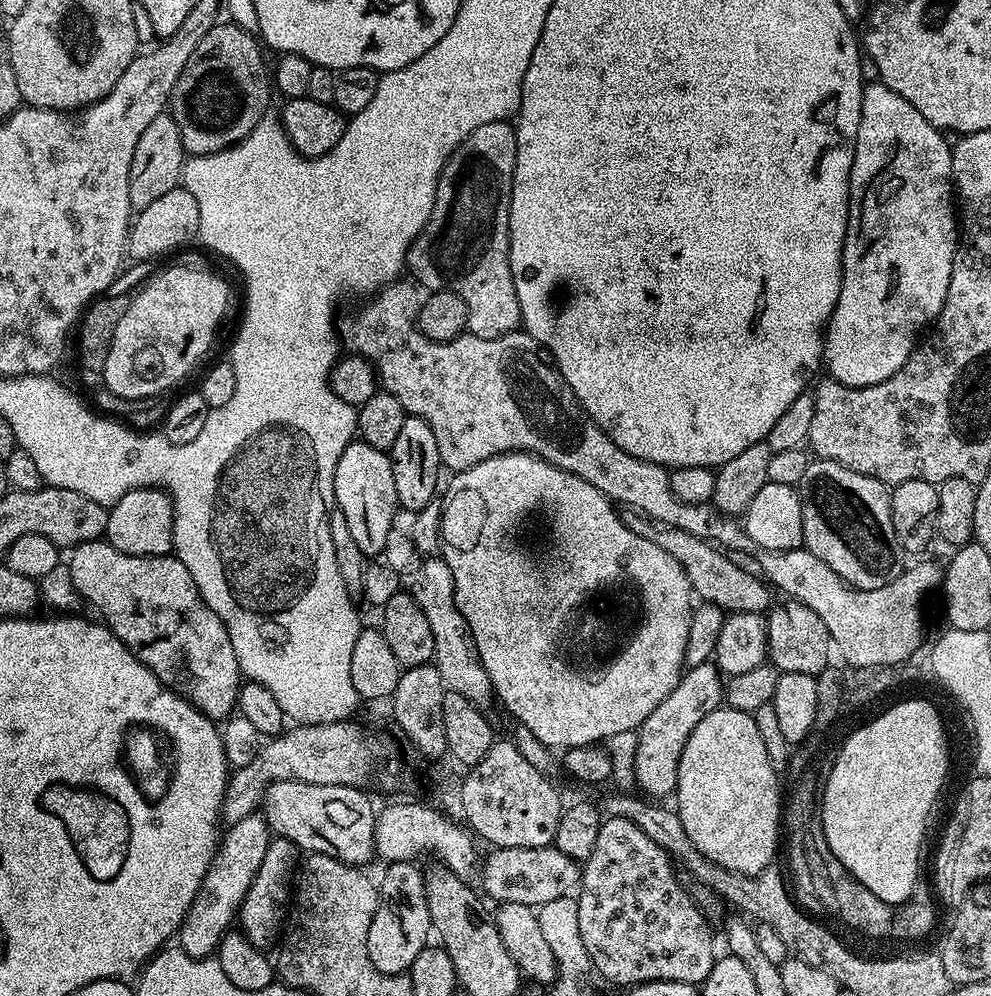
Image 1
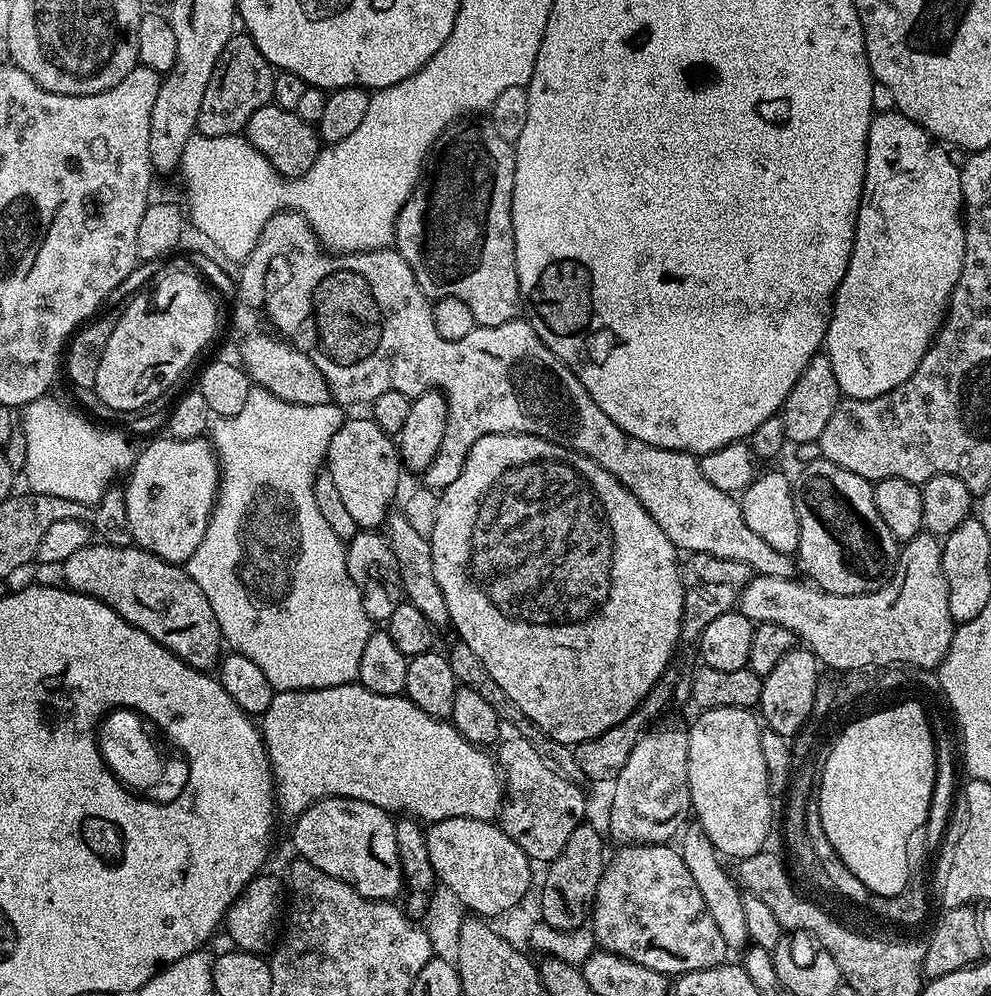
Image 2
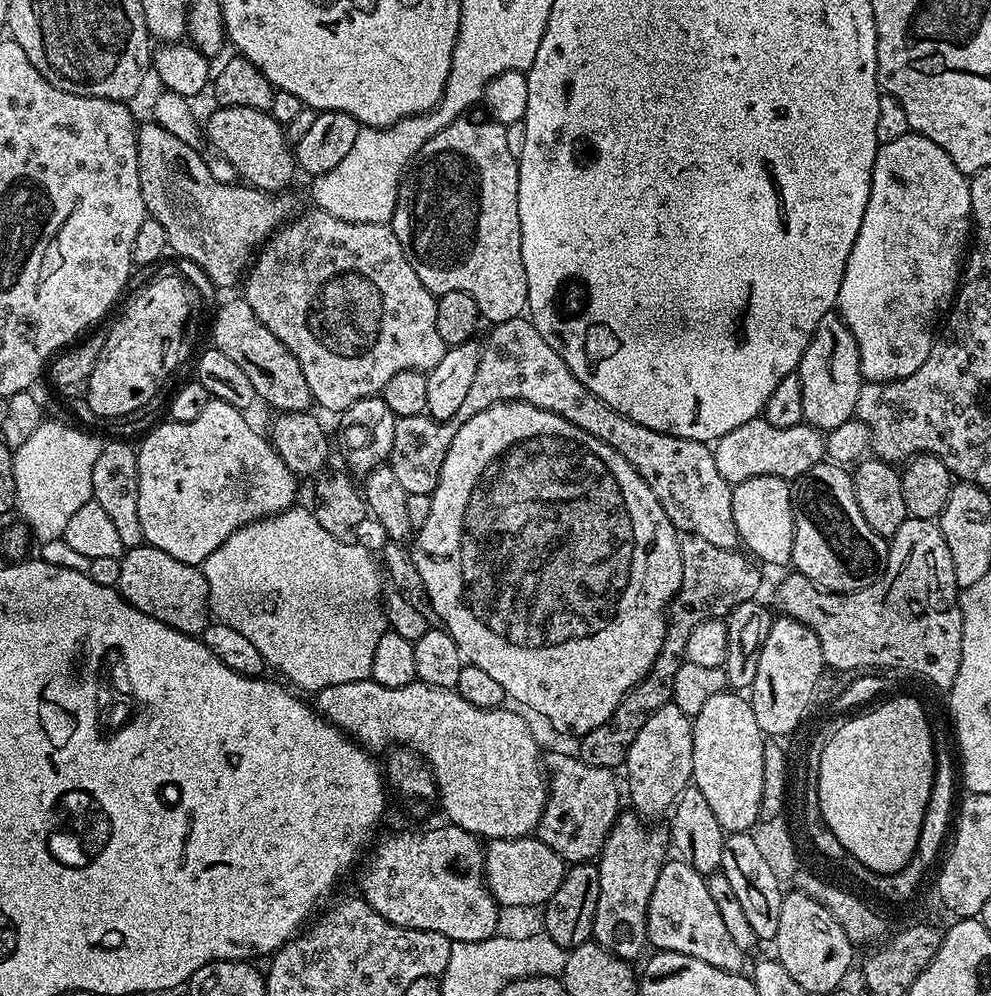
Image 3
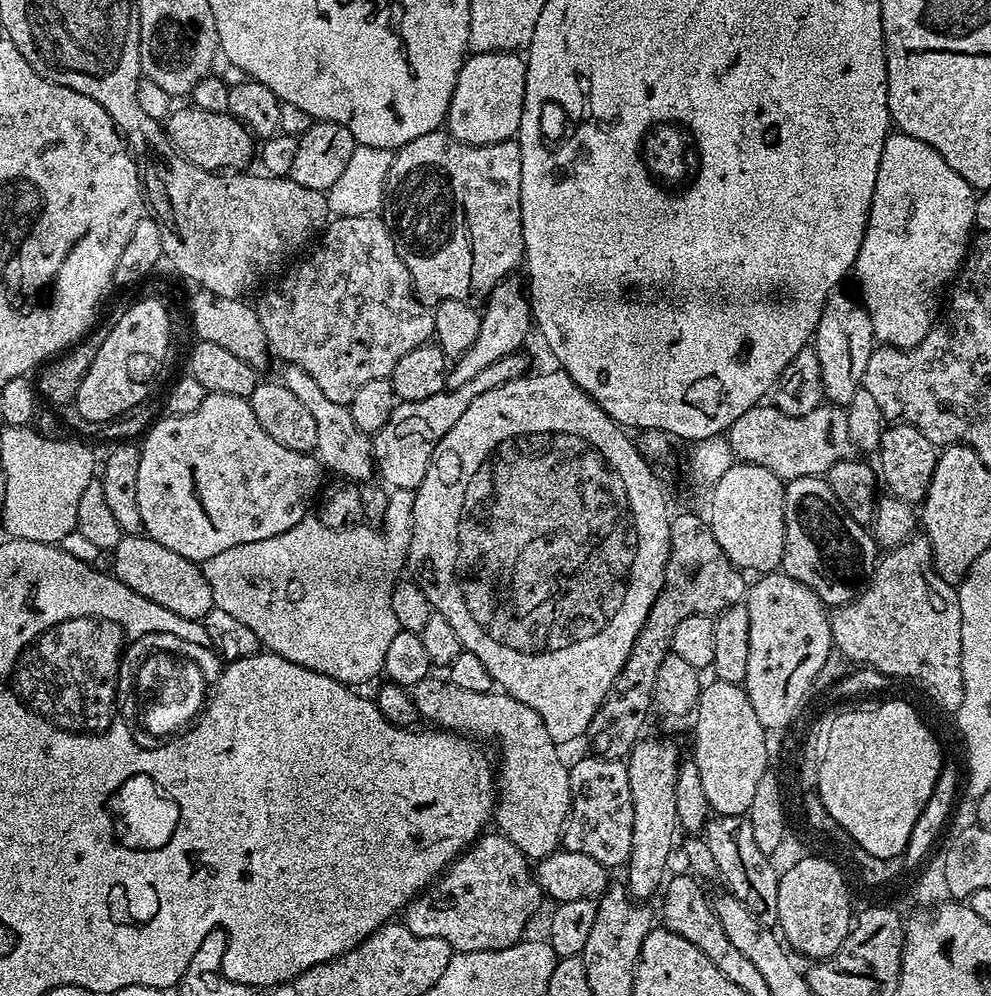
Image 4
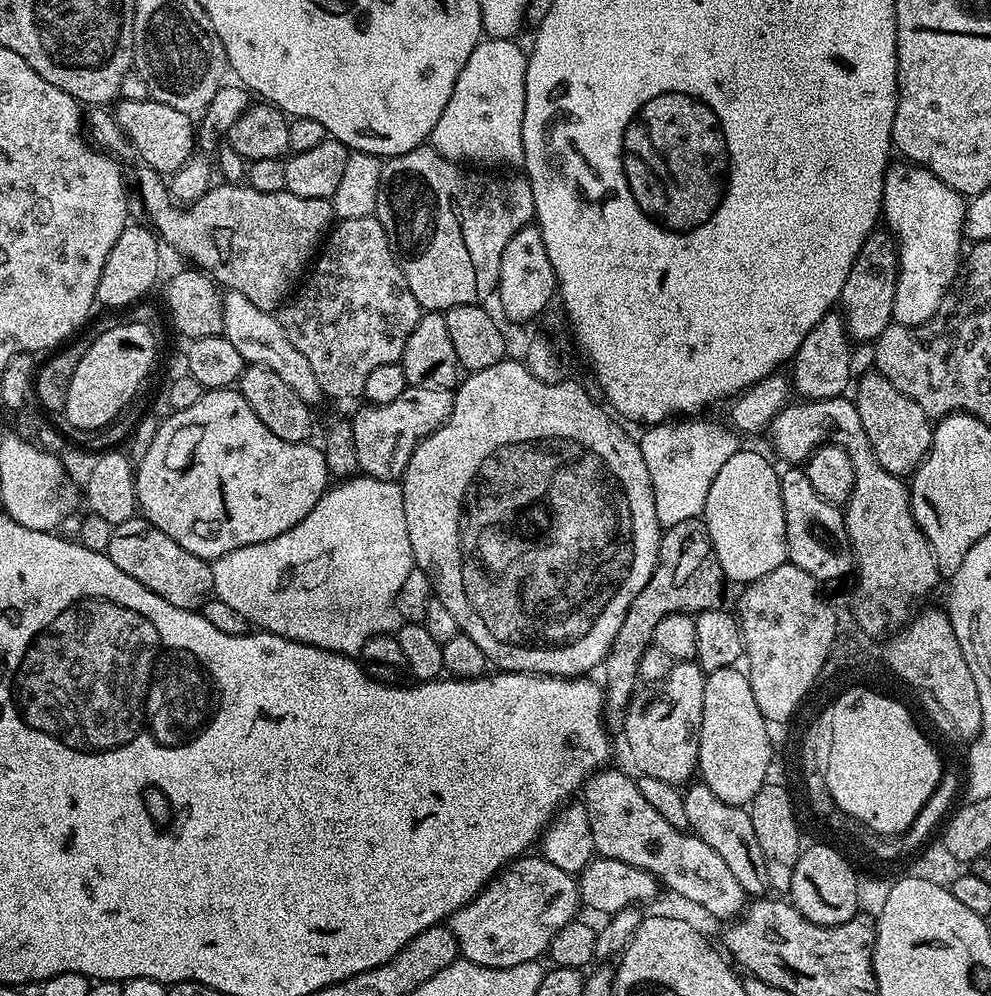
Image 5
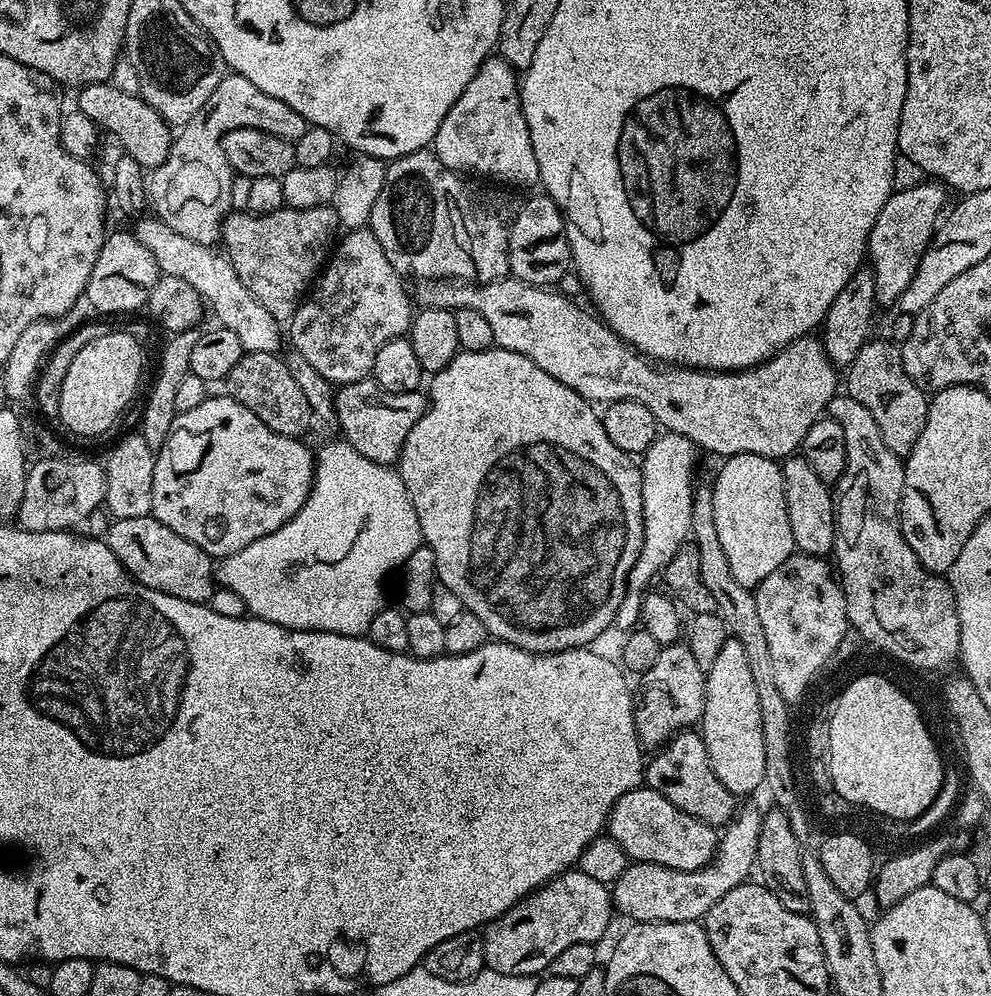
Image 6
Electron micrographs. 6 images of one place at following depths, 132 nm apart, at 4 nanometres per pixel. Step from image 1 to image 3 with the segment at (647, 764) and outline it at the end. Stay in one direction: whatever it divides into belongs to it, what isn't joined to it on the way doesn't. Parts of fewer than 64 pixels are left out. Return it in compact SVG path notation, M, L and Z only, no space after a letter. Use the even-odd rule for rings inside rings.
M624 810L621 811L620 815L616 817L616 825L612 828L612 832L606 838L604 843L604 849L601 850L598 857L598 867L600 873L598 874L598 886L600 887L600 897L598 898L598 906L594 910L594 926L592 927L592 940L595 943L601 944L605 950L608 952L613 952L614 955L619 956L622 960L627 960L629 962L635 961L635 956L639 954L643 948L646 948L648 944L648 899L654 894L654 882L658 882L658 874L660 873L660 868L665 862L666 853L664 853L664 844L666 848L666 840L660 836L651 836L650 833L644 829L645 821L641 819L635 811Z

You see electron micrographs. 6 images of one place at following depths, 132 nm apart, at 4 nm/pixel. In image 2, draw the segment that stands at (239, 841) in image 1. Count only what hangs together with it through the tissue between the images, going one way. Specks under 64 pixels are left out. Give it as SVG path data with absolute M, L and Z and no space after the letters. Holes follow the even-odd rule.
M358 682L326 686L325 688L303 688L302 690L286 690L276 692L270 706L259 717L258 727L264 737L264 747L268 749L268 761L272 764L272 779L278 816L287 822L295 821L296 817L314 802L325 800L331 796L354 798L362 802L370 802L389 814L403 814L421 822L435 822L446 818L478 818L479 820L495 821L500 815L500 806L504 803L504 782L497 761L487 756L485 749L478 744L471 744L464 735L448 720L436 720L426 710L419 708L407 695L387 696L374 694L366 690Z

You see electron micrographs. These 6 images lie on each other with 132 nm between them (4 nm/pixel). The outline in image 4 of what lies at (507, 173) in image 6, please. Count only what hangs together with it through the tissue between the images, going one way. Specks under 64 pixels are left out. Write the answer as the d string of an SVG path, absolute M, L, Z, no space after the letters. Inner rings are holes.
M478 52L469 55L460 68L458 82L450 98L446 121L448 135L463 144L497 144L513 139L519 133L522 122L527 69L525 57L516 52Z

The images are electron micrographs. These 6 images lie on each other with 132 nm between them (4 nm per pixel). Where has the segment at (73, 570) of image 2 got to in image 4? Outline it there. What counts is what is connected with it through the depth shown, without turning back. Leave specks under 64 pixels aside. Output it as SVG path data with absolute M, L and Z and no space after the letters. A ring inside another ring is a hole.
M147 534L121 535L118 546L111 549L110 556L113 556L111 575L130 586L130 590L142 594L142 598L150 598L150 602L166 606L170 614L203 621L205 614L214 606L210 582L206 582L203 567L197 561L182 558L182 554L174 554L174 550L166 550L162 542L154 542Z

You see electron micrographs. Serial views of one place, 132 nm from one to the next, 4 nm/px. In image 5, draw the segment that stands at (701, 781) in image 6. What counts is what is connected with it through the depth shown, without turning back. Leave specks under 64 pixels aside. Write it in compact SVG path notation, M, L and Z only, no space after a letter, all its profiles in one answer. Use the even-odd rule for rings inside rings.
M702 782L689 783L683 789L683 794L691 835L702 838L702 842L706 842L714 854L721 856L744 893L752 898L767 897L770 889L766 878L766 858L762 858L762 846L758 846L758 838L754 834L751 811L738 804L722 802L722 798L718 798L718 794L714 794L714 790Z

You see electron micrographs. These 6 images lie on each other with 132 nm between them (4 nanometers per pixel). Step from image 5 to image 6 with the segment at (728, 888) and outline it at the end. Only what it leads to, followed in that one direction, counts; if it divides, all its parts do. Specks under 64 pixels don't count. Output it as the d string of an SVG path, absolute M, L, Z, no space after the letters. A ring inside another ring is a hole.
M638 786L614 802L606 832L626 853L629 861L657 864L679 872L693 872L711 864L718 843L717 829L678 810L662 798L662 794L647 786Z

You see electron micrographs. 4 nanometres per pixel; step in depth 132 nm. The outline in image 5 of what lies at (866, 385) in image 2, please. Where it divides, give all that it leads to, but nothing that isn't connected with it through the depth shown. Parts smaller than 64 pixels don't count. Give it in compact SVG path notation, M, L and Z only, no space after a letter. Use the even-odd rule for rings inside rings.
M911 162L899 163L893 163L884 176L882 220L883 223L888 223L887 231L898 249L898 271L892 303L892 319L897 324L913 328L934 318L938 306L942 306L942 298L956 281L956 274L962 267L960 240L965 239L966 200L953 188L946 186L946 182L942 182L942 178L938 178L930 170Z

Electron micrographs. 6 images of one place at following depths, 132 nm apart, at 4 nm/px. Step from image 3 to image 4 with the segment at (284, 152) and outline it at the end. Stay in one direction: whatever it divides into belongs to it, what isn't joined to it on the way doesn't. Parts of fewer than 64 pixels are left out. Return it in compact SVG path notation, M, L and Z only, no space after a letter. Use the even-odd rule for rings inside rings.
M195 106L180 108L171 113L166 120L168 141L175 146L194 166L208 172L221 170L244 170L248 163L253 163L258 152L258 144L248 127L238 122L227 112L211 113Z

